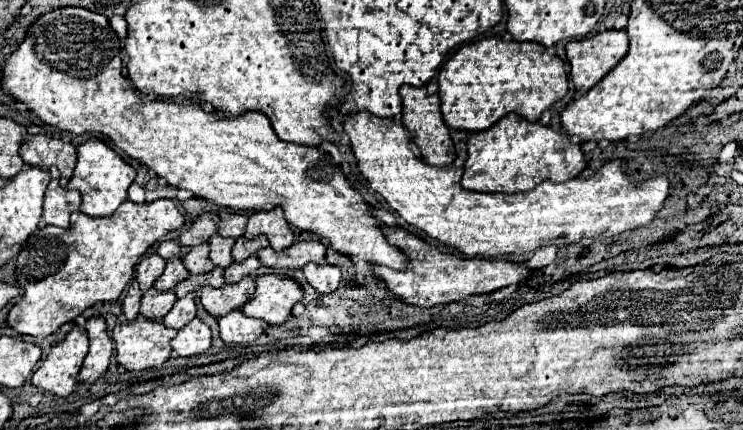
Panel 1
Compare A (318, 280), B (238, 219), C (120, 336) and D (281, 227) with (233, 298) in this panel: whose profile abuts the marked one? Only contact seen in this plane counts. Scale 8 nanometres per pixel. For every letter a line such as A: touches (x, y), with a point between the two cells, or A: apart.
A: apart
B: apart
C: apart
D: apart

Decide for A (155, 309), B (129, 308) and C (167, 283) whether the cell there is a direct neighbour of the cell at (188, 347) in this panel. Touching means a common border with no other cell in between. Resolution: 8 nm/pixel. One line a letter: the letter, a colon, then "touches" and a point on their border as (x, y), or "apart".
A: apart
B: apart
C: apart

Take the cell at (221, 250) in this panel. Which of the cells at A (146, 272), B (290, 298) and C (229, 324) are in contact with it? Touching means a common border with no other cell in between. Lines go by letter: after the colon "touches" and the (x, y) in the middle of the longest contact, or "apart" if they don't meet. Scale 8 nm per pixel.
A: apart
B: apart
C: apart

